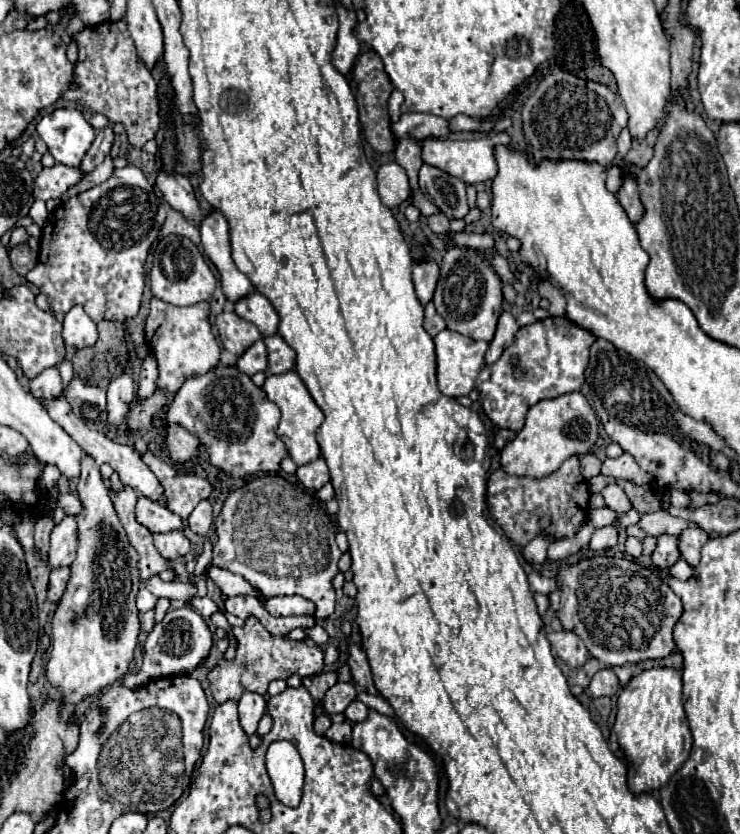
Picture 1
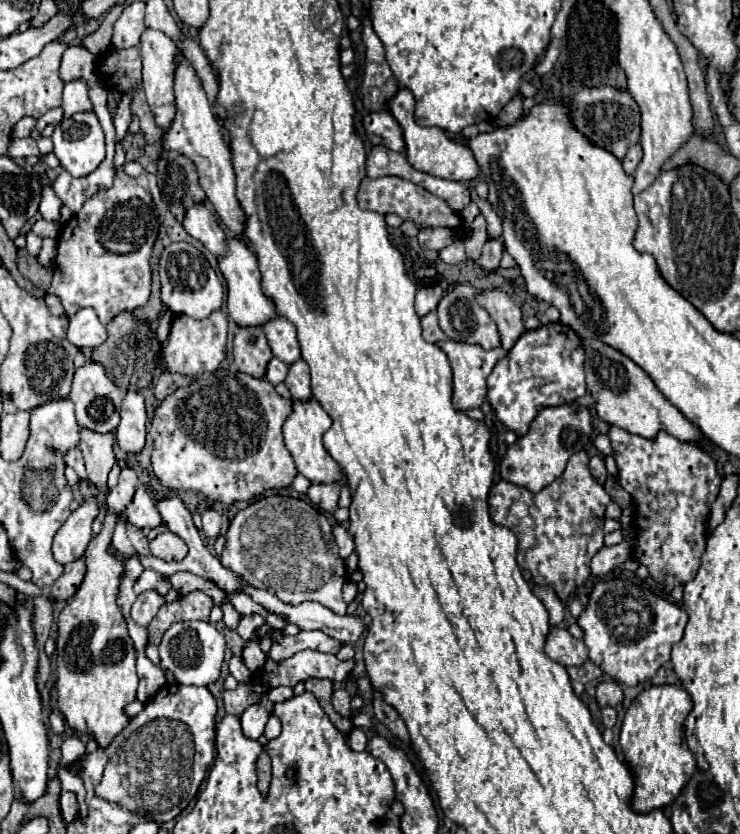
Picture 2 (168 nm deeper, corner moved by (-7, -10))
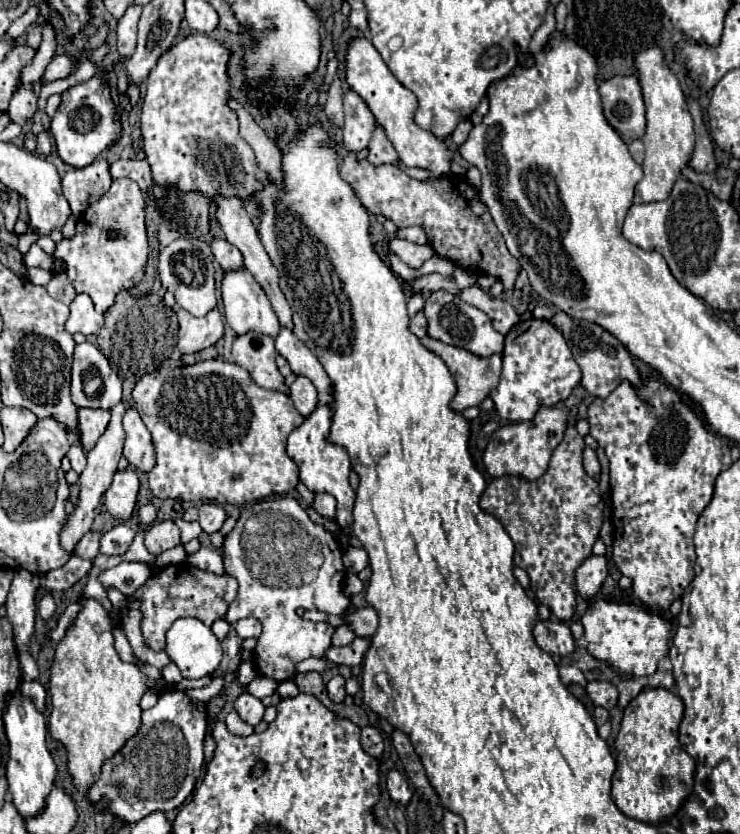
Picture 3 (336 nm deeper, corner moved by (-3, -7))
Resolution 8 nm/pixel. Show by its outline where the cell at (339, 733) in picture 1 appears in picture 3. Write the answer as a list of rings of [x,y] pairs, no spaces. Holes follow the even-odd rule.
[[[364,726],[362,732],[360,732],[360,744],[374,758],[380,758],[382,756],[382,748],[384,746],[382,746],[382,736],[380,736],[380,730],[378,728]]]

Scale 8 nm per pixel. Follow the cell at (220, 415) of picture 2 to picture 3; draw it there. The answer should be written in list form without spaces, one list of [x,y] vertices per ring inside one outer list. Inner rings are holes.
[[[222,358],[194,366],[162,368],[144,374],[134,386],[132,396],[154,442],[156,464],[148,472],[148,482],[156,498],[178,498],[196,504],[246,504],[286,494],[298,484],[298,466],[286,454],[286,438],[304,422],[304,416],[294,408],[288,394],[260,388],[244,368]]]

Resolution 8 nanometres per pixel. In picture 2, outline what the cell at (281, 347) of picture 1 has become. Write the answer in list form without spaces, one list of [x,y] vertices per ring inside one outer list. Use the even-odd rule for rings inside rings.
[[[296,361],[290,365],[288,377],[286,377],[286,387],[292,393],[294,401],[308,401],[312,399],[312,389],[310,389],[310,369],[304,361]]]

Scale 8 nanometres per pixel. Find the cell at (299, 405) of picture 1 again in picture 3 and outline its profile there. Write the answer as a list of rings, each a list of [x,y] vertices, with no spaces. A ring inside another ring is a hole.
[[[318,404],[316,410],[310,416],[306,416],[304,422],[298,428],[292,430],[292,434],[288,436],[286,452],[296,462],[300,480],[308,486],[308,490],[312,490],[312,492],[328,492],[328,494],[332,494],[336,498],[336,522],[338,522],[340,528],[350,528],[350,524],[352,524],[352,508],[354,508],[354,498],[356,498],[354,490],[348,484],[350,458],[348,458],[344,448],[326,442],[330,420],[332,420],[330,406]]]

